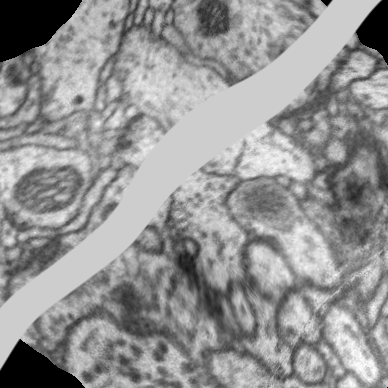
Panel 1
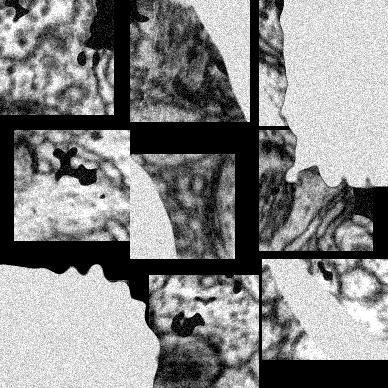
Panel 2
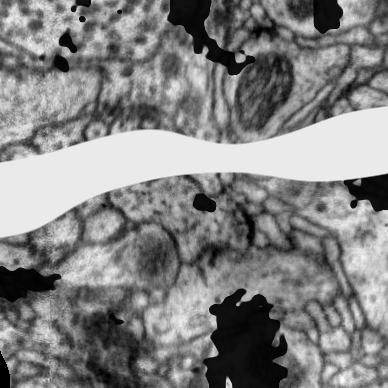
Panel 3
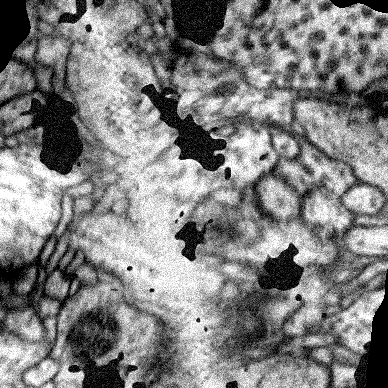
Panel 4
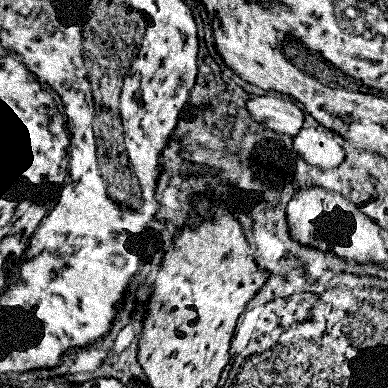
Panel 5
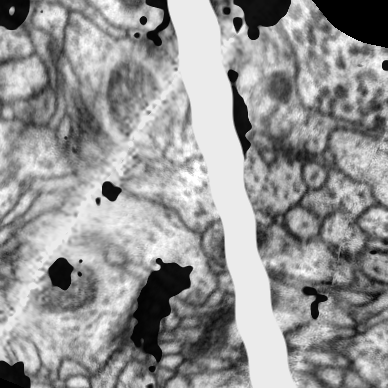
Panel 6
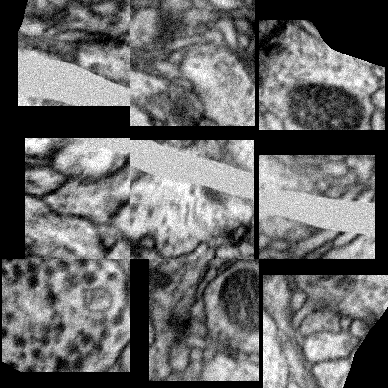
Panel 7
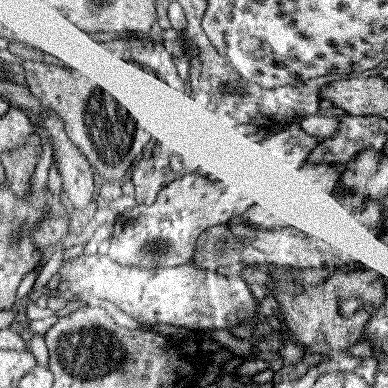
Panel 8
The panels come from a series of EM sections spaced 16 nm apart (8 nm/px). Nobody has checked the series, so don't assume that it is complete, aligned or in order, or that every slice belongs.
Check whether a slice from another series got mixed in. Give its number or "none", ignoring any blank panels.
5

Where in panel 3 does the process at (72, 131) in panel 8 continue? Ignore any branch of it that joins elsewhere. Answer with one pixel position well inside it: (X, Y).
(270, 82)

